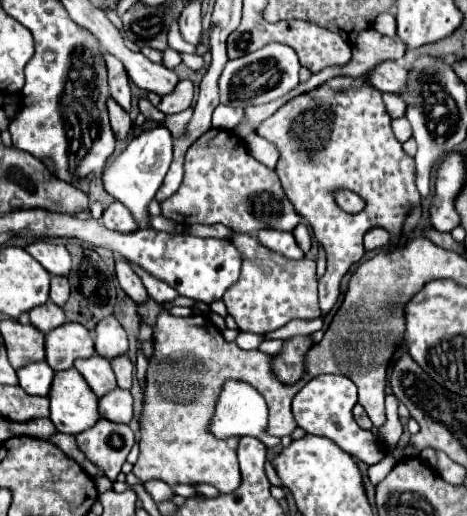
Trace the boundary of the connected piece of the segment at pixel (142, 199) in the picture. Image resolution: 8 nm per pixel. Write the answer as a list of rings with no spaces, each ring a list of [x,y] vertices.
[[[156,127],[134,137],[120,155],[110,159],[100,179],[104,191],[112,195],[116,201],[124,203],[132,211],[140,227],[148,227],[148,203],[154,199],[158,187],[162,185],[170,163],[172,163],[172,135],[166,127]]]

